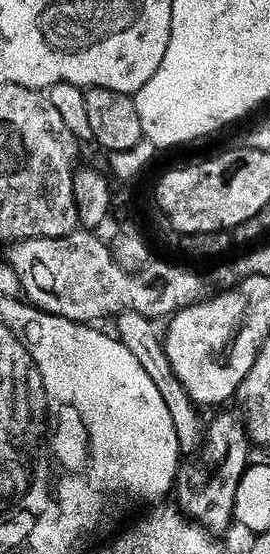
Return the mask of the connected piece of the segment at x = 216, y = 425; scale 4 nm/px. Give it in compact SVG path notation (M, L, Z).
M222 415L211 425L209 422L198 456L179 466L178 477L174 481L177 506L187 519L202 524L215 537L222 537L235 522L237 489L250 465L250 450L252 444L245 424L236 415Z

